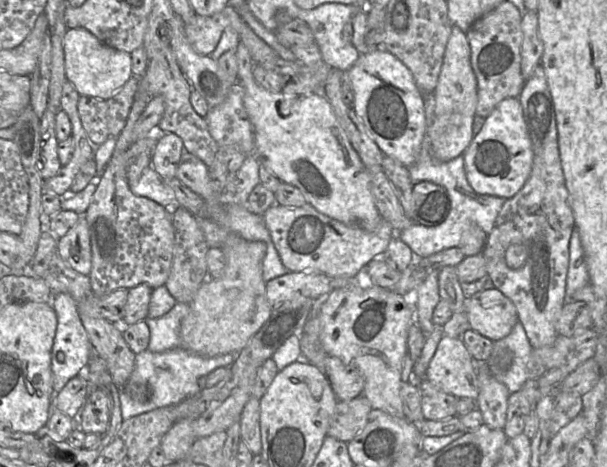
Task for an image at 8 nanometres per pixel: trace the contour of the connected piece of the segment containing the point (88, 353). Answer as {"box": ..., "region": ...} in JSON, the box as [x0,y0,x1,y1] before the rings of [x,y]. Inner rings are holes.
{"box":[50,293,94,399],"region":[[[53,293],[50,305],[57,315],[57,329],[52,347],[52,375],[53,375],[53,393],[52,399],[55,399],[65,384],[73,377],[80,374],[80,371],[86,367],[89,360],[93,357],[94,348],[89,340],[86,329],[82,324],[80,314],[78,312],[77,303],[67,293]],[[58,352],[64,354],[64,361],[58,361],[56,355]]]}

